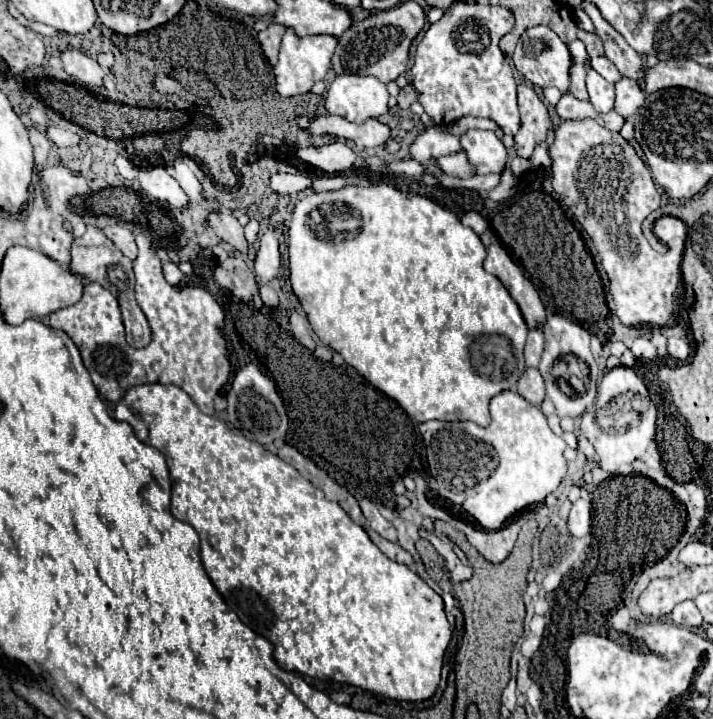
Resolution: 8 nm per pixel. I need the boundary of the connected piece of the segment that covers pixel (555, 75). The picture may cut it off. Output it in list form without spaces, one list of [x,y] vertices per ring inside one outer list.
[[[537,25],[537,27],[527,29],[519,37],[519,41],[517,41],[517,49],[513,53],[513,63],[515,63],[515,69],[527,81],[531,81],[533,85],[539,85],[539,87],[553,85],[561,93],[567,93],[569,91],[569,83],[571,83],[571,75],[569,75],[569,69],[571,69],[571,53],[569,53],[569,47],[559,39],[559,35],[555,31],[551,31],[549,27]]]

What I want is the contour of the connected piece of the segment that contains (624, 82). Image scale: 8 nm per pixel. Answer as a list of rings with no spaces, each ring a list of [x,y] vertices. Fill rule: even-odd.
[[[623,77],[621,81],[615,83],[615,91],[617,91],[617,99],[615,99],[615,111],[629,119],[631,115],[635,115],[635,111],[643,105],[645,101],[645,93],[639,87],[637,81]]]

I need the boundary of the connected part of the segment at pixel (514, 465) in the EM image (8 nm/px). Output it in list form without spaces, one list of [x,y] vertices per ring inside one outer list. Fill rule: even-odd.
[[[501,391],[491,399],[491,425],[479,427],[473,421],[425,421],[419,425],[419,431],[425,441],[425,453],[431,477],[437,481],[437,491],[461,505],[469,515],[473,515],[485,529],[501,529],[501,525],[517,511],[527,505],[543,503],[549,493],[553,493],[561,479],[567,473],[567,461],[563,457],[563,449],[567,447],[565,441],[555,435],[545,415],[539,407],[525,401],[515,391]]]

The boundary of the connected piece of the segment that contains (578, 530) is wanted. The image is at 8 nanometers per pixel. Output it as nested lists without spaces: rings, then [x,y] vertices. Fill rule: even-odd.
[[[579,499],[569,513],[569,531],[573,537],[585,537],[591,533],[591,501]]]

